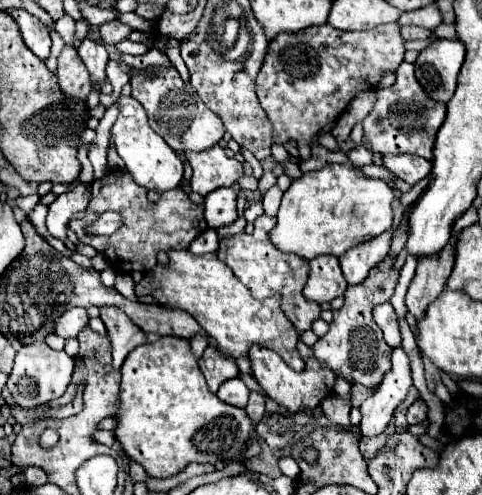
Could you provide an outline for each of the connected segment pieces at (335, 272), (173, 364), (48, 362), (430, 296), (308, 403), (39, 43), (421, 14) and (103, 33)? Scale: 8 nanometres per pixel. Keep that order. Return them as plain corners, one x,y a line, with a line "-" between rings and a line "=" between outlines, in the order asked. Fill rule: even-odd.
322,255
308,263
310,263
310,275
304,287
306,299
316,301
316,303
330,303
332,299
344,295
348,283
342,275
338,257
=
160,337
154,343
144,343
136,347
122,365
122,383
120,383
120,403
114,437
122,445
122,451
136,463
140,463
150,477
168,479
186,469
188,463
230,463
234,461
244,443
250,437
252,421
244,409
232,407
220,401
214,393
208,391
206,379
198,369
198,361
190,351
190,343
180,337
=
44,341
28,343
22,345
22,349
14,357
14,369
8,379
8,389
20,407
30,409
30,407
46,405
48,401
64,395
66,387
72,381
72,371
74,371
74,359
66,355
66,351
54,351
=
452,233
450,243
444,247
444,251
438,251
438,255
430,255
430,259
418,261
416,275
406,293
406,307
416,319
424,315
422,311
426,311
426,307
446,287
446,279
450,277
450,271
454,267
454,239
456,233
=
302,339
298,341
298,351
300,351
300,355
306,363
304,371
290,369
282,357
275,351
262,347
262,345
254,345
248,351
248,357
250,357
250,363
252,363
252,375
260,383
262,391
270,399
274,399
276,403
288,407
290,411
298,411
302,407
318,407
322,403
322,399
332,395
332,387
334,387
334,379
336,379
336,375
332,371
318,367
318,361
314,361
314,355
310,355
310,347
304,345
=
10,9
10,17
18,23
20,35
22,35
26,47
36,57
46,61
48,55
50,55
50,45
52,45
52,39
50,39
50,33
48,33
46,25
24,9
=
430,3
426,7
422,7
422,9
416,9
416,11
410,11
410,13
402,13
398,23
400,25
418,25
418,27
426,27
426,29
432,31
436,25
442,23
442,17
440,17
438,5
=
122,21
104,23
102,27
98,27
98,31
100,31
100,37
106,41
106,45
116,45
116,43
128,39
132,33
132,29
128,25
124,25

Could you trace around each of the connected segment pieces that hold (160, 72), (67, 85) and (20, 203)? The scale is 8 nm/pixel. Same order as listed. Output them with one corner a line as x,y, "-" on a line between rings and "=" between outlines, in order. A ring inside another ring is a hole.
152,65
156,71
154,75
148,73
148,69
136,69
130,85
132,85
132,97
142,103
144,111
148,113
150,127
176,151
202,151
214,147
226,133
222,119
212,113
202,99
198,99
198,93
194,93
190,83
184,83
176,67
160,67
=
66,45
58,57
58,85
64,95
86,101
90,93
90,75
76,49
=
37,192
26,196
19,197
16,199
16,205
26,212
26,216
30,214
30,211
39,203
40,198
38,197

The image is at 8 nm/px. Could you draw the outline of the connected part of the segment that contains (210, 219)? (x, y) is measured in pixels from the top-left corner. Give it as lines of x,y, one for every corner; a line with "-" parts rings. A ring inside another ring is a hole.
222,187
204,197
204,219
210,229
232,225
238,219
236,195
238,193
232,187

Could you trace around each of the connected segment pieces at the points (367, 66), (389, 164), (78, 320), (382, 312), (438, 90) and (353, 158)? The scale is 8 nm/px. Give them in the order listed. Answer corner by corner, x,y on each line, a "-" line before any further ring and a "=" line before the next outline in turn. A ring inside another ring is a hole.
324,23
318,27
306,27
298,33
278,33
278,37
270,41
266,59
256,77
256,95
262,103
262,109
274,125
274,143
288,143
292,139
298,143
300,158
309,159
310,143
316,137
316,133
326,125
334,123
358,93
374,89
384,71
398,69
402,59
404,39
400,35
398,23
378,25
370,31
340,31
=
384,155
384,165
388,171
392,171
396,177
400,177
402,181
416,185
418,181
422,181
430,171
432,171
432,163
418,157
418,155
=
74,307
74,309
66,311
62,317
56,319
54,333
64,337
64,339
72,339
72,337
76,337
82,331
84,325
88,325
88,321
90,321
90,317
88,317
86,309
=
388,301
374,307
374,321
376,321
378,327
384,331
386,343
388,343
392,349
394,349
394,347
400,347
402,339
400,339
400,331
398,331
396,313
394,313
394,307
392,307
=
434,37
428,47
418,53
416,79
434,99
446,103
456,91
458,71
464,63
466,49
458,39
=
364,147
360,149
354,149
354,151
348,151
348,161
354,165
354,167
364,167
364,165
370,165
372,163
372,155
370,151
366,151

